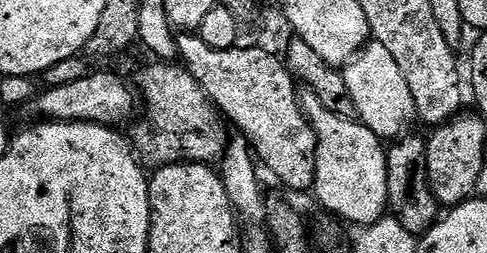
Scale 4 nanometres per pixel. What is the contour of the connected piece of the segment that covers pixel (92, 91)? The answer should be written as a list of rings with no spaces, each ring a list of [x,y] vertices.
[[[91,70],[85,78],[77,78],[77,82],[69,82],[69,86],[46,87],[40,91],[33,107],[43,115],[40,117],[44,121],[62,120],[64,124],[123,126],[119,124],[125,123],[126,120],[136,119],[135,96],[137,100],[137,92],[132,85],[131,88],[115,72]]]

